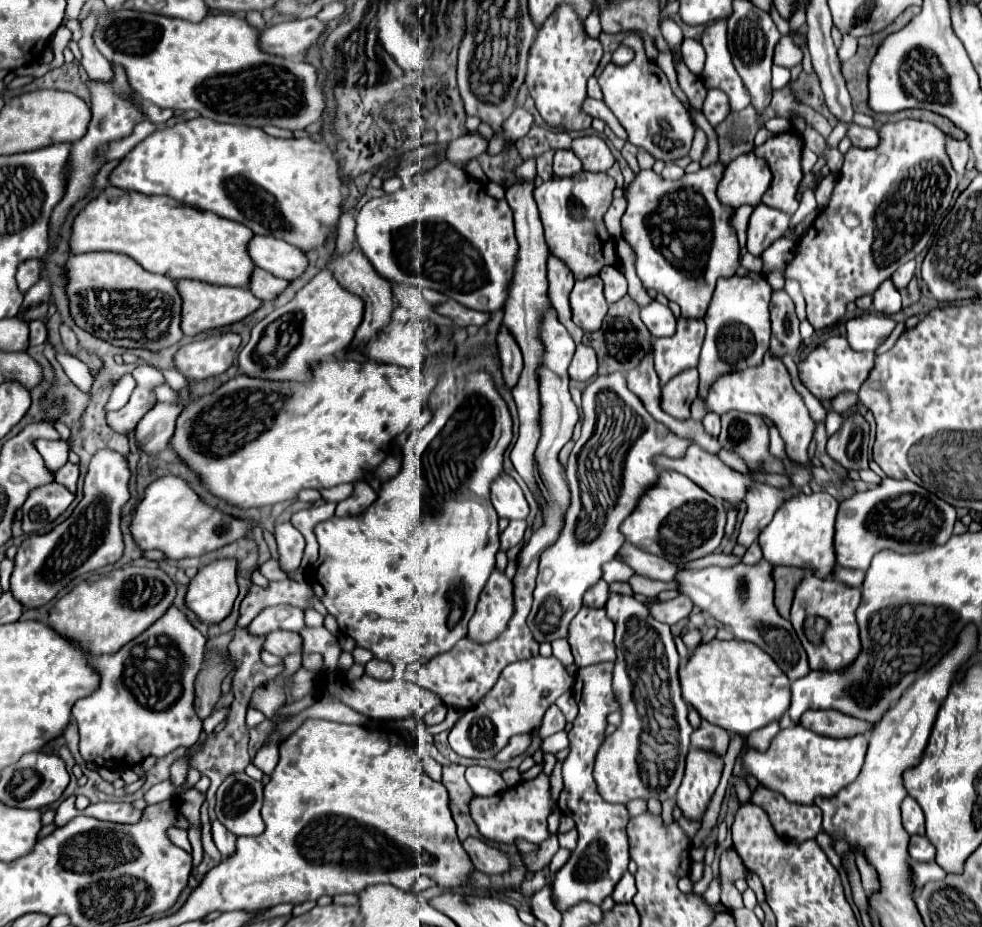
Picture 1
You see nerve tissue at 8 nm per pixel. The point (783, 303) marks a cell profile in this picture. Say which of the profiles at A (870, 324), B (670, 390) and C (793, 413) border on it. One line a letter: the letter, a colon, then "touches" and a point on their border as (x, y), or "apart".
A: apart
B: apart
C: touches (773, 356)

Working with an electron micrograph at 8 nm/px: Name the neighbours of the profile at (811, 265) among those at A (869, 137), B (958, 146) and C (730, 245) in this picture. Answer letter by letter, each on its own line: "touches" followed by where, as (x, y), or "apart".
A: touches (870, 147)
B: touches (949, 159)
C: apart

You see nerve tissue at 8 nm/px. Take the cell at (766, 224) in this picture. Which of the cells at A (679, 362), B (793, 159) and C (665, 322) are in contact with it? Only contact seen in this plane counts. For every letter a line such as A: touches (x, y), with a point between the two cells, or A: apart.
A: apart
B: touches (776, 209)
C: apart

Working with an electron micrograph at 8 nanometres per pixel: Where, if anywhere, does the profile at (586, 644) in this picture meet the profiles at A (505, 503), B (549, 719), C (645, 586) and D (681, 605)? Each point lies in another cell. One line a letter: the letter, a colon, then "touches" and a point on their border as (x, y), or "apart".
A: apart
B: apart
C: apart
D: apart

